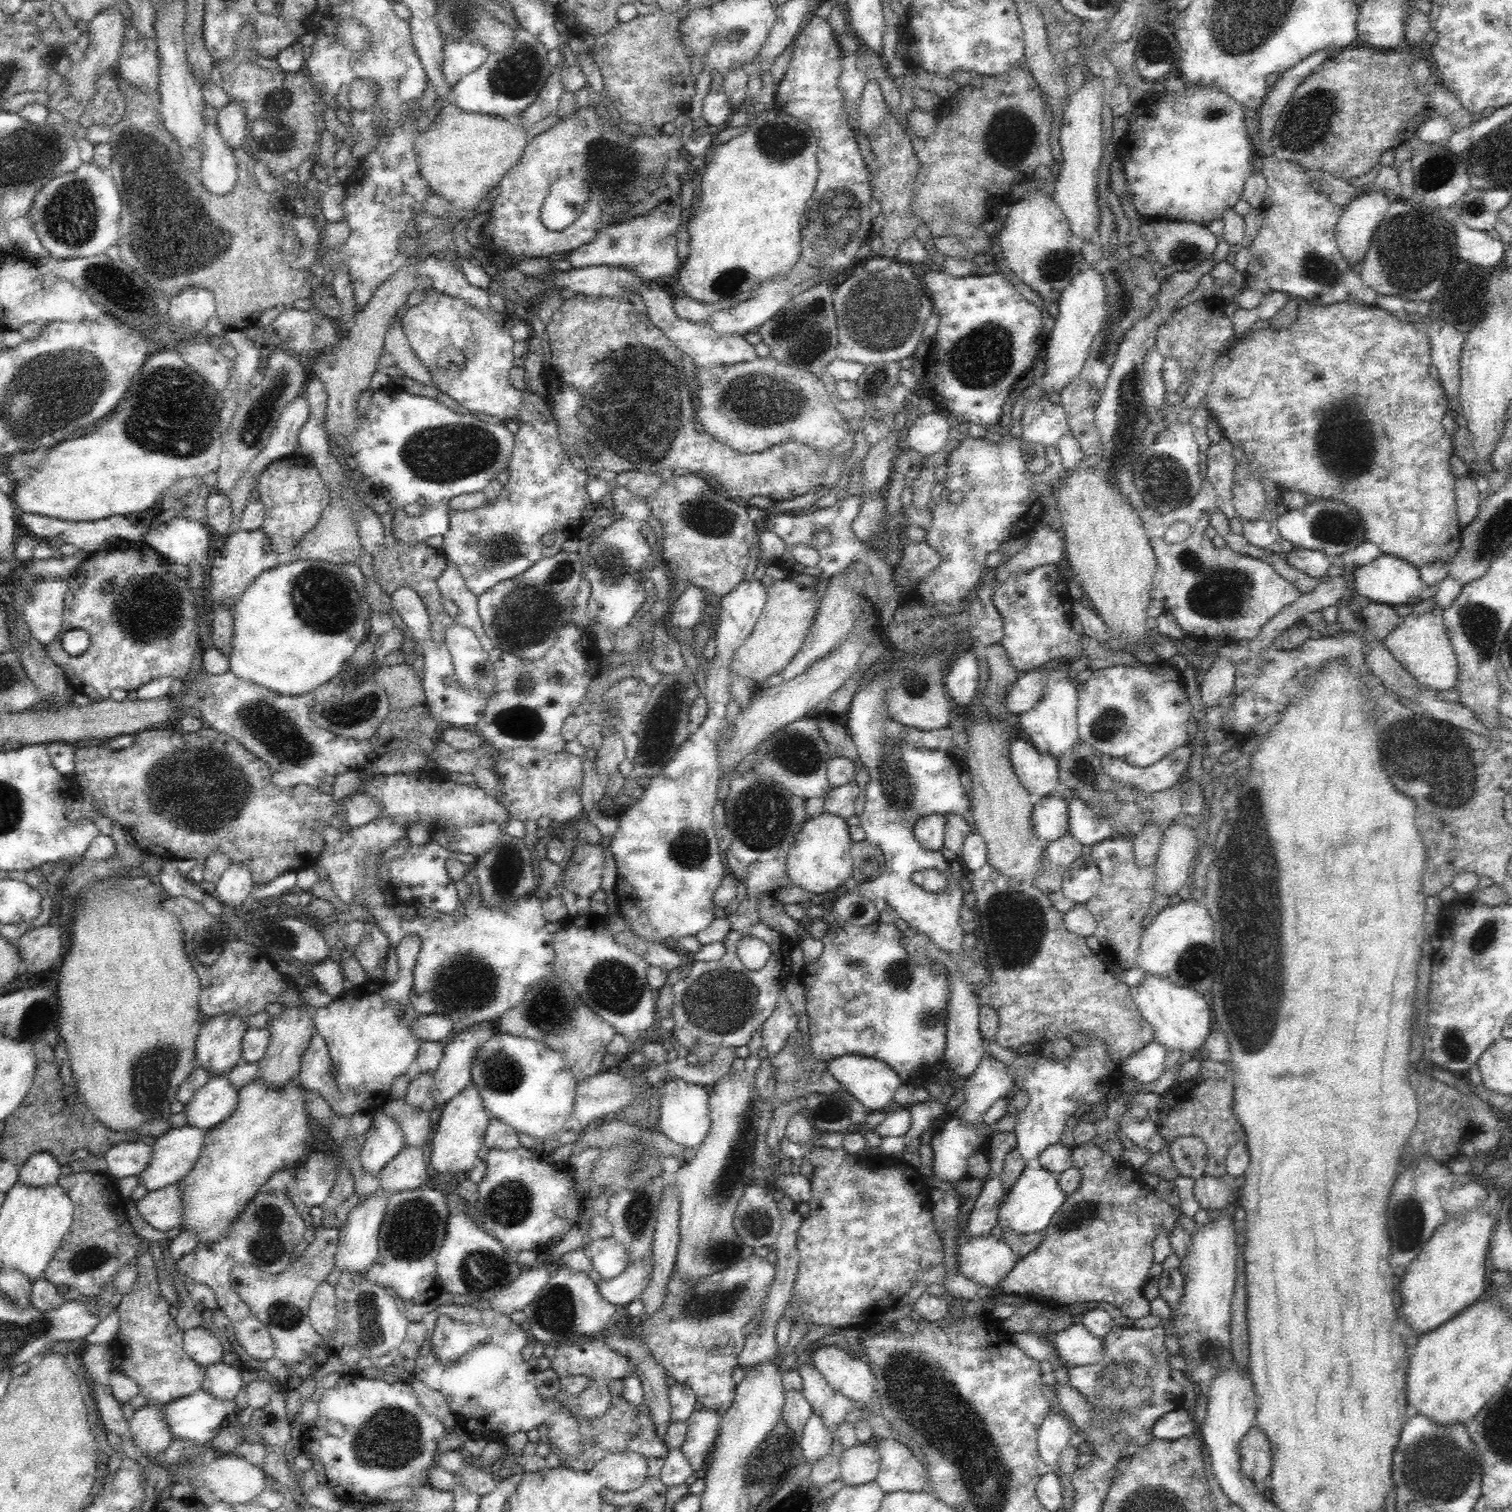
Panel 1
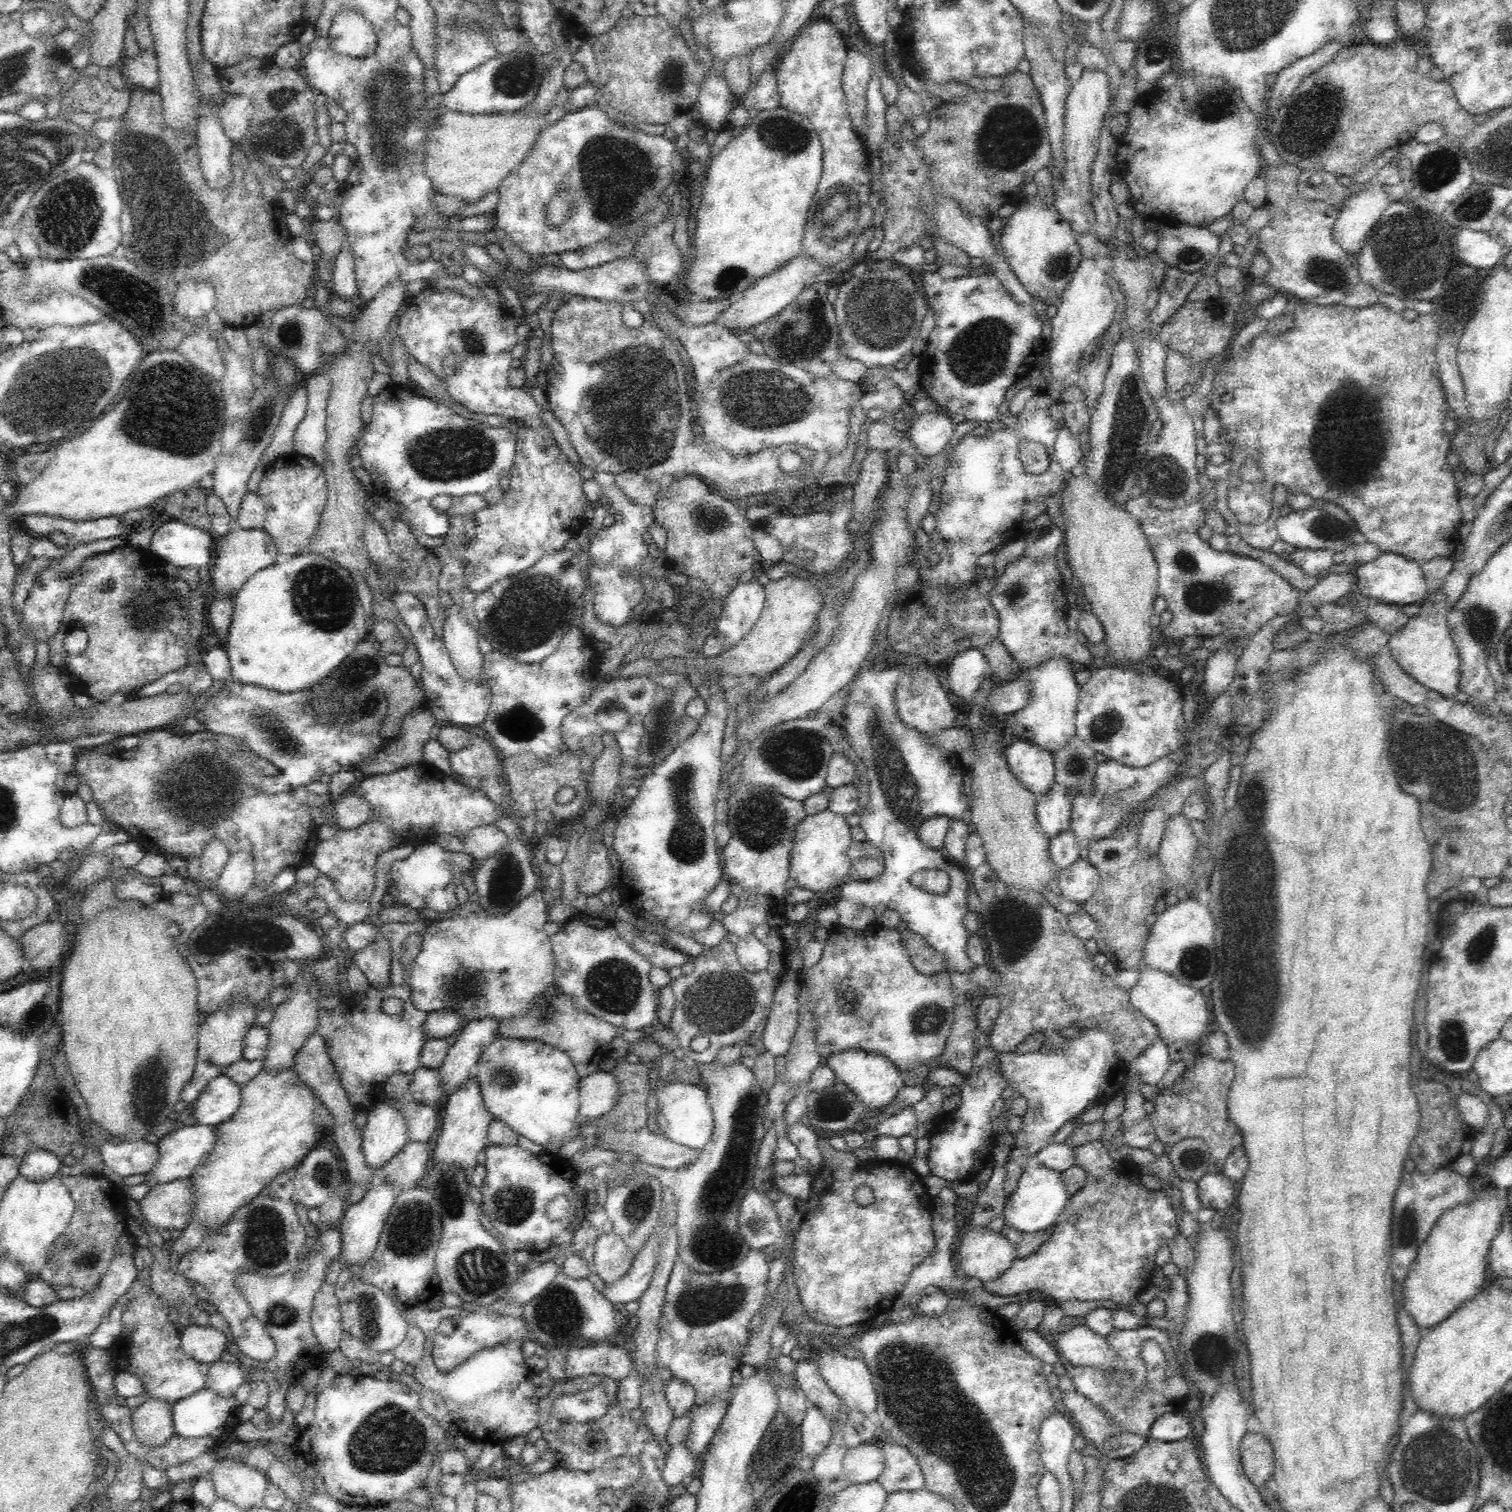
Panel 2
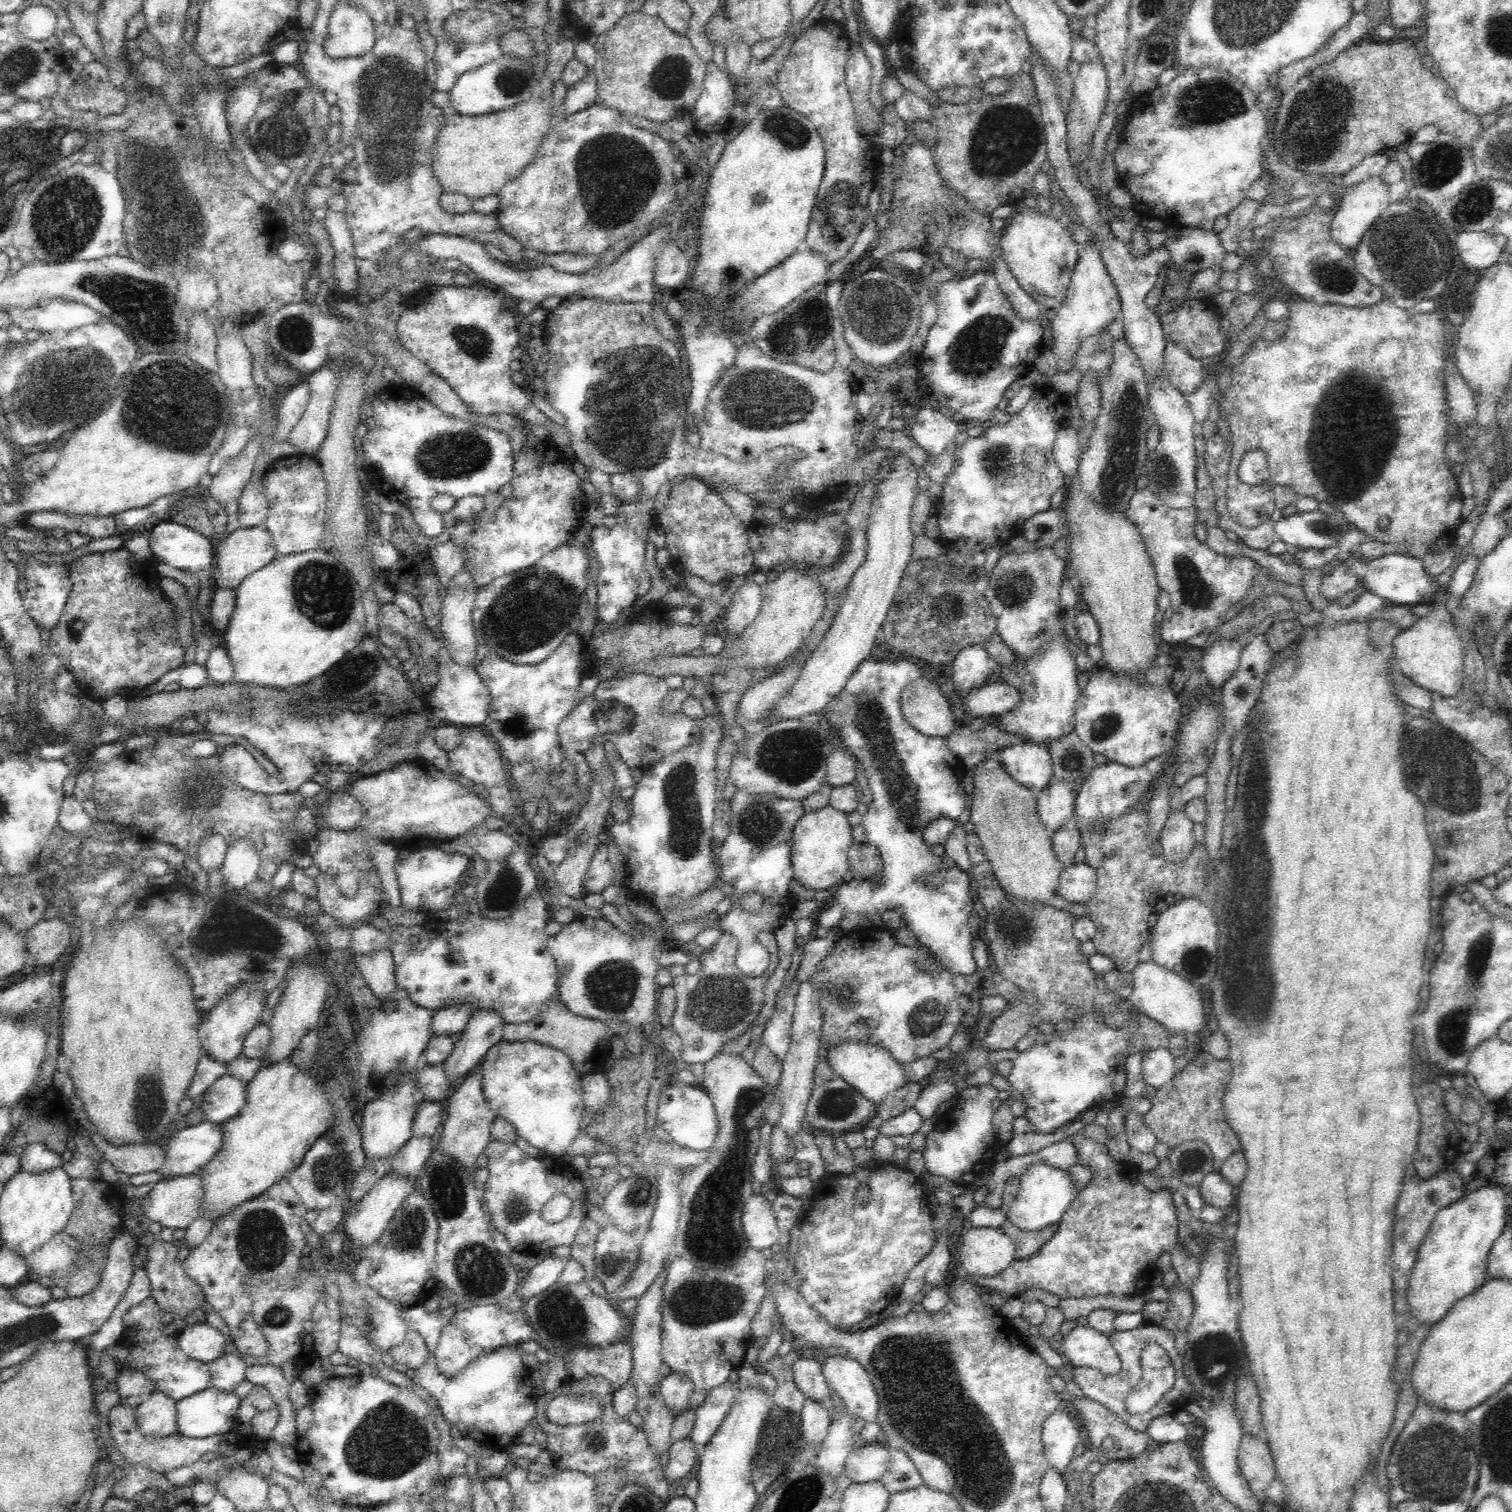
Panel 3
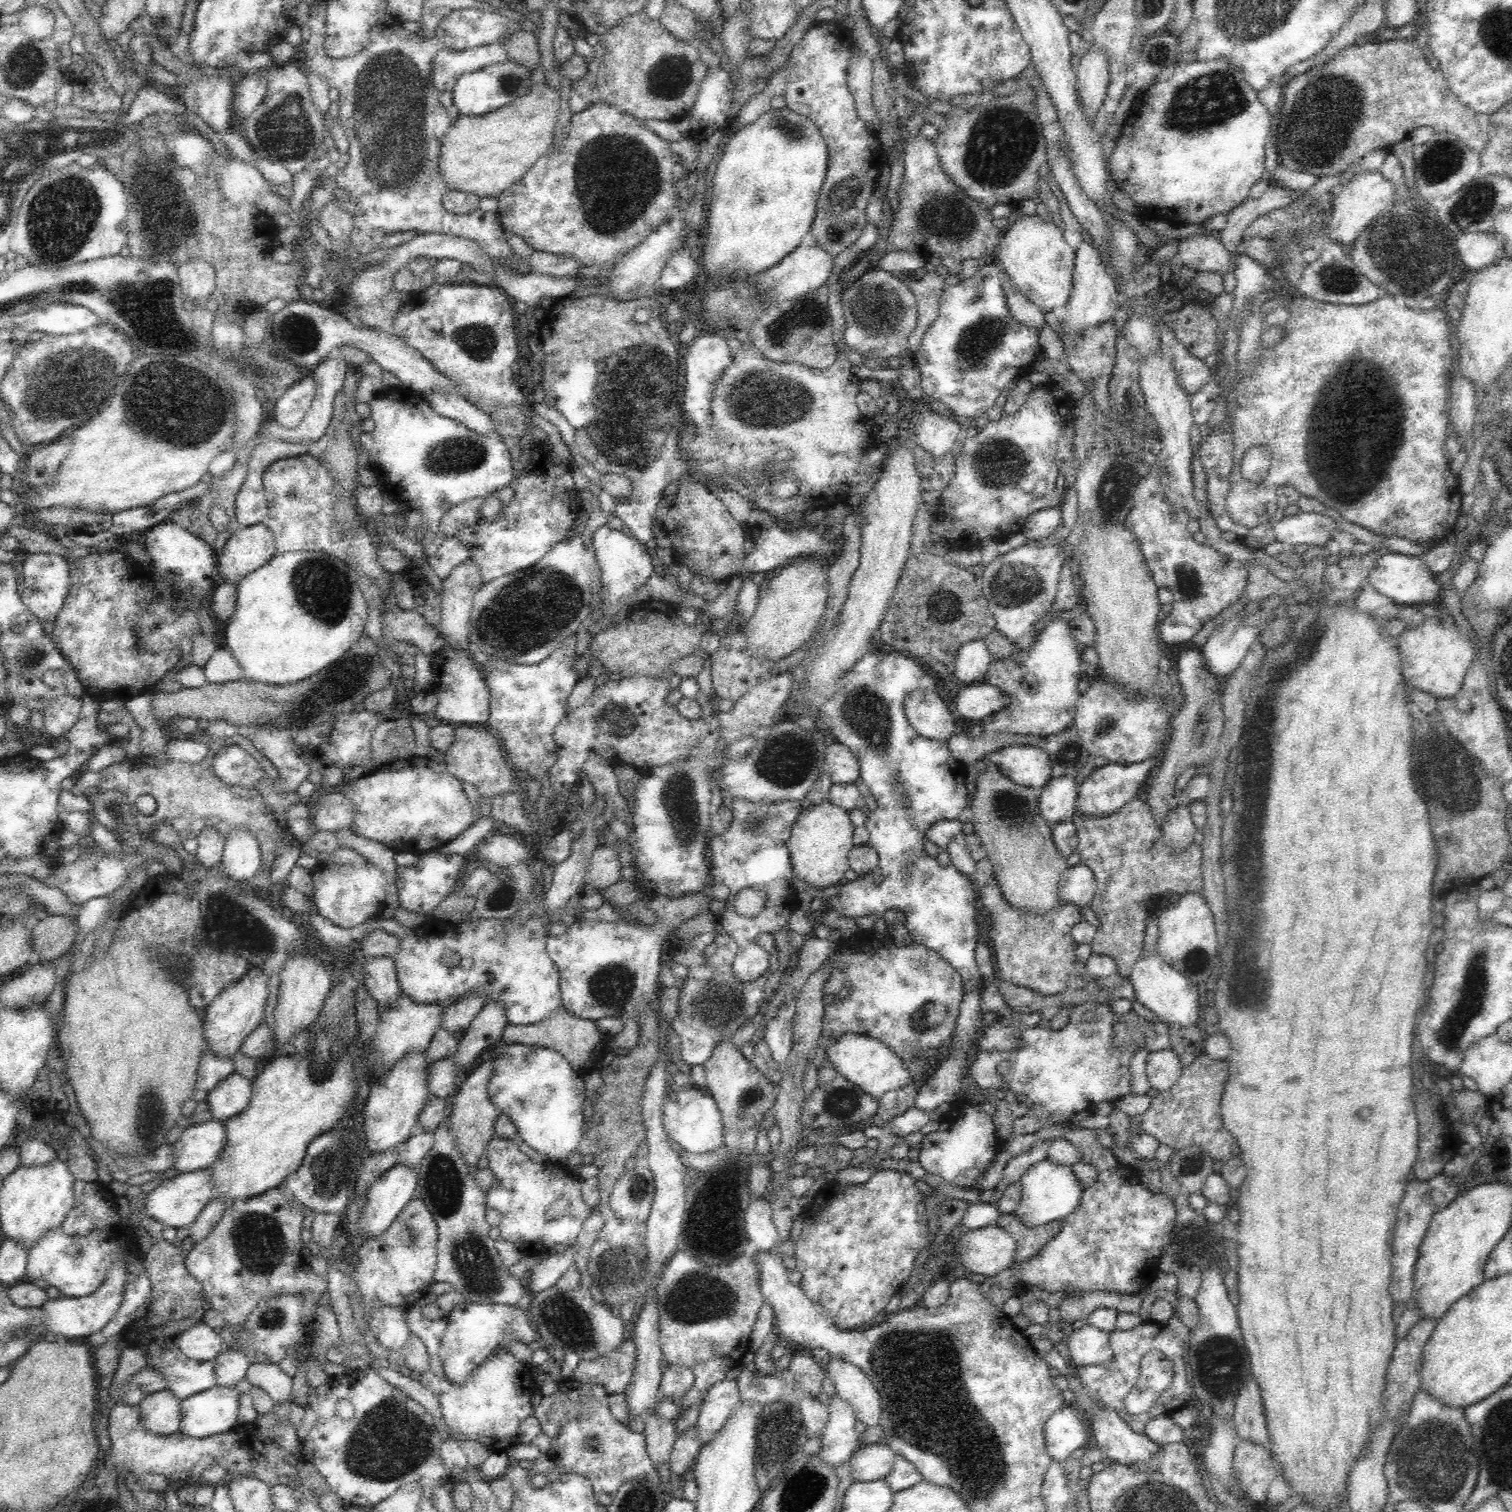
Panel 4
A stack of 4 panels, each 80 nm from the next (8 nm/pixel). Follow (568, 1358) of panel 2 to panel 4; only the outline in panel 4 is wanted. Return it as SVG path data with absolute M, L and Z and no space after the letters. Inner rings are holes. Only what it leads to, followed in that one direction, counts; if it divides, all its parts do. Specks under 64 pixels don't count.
M623 1339L616 1350L612 1350L609 1356L596 1359L584 1359L580 1356L578 1367L573 1372L573 1377L581 1383L597 1382L606 1390L607 1394L618 1394L624 1392L630 1384L630 1379L636 1365L636 1345L634 1341Z

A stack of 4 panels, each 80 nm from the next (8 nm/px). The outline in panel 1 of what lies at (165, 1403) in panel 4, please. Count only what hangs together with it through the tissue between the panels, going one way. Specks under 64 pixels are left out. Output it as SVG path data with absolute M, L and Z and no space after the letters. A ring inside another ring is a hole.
M147 1404L135 1410L128 1419L128 1431L138 1450L148 1457L166 1451L173 1441L164 1413L157 1406Z

